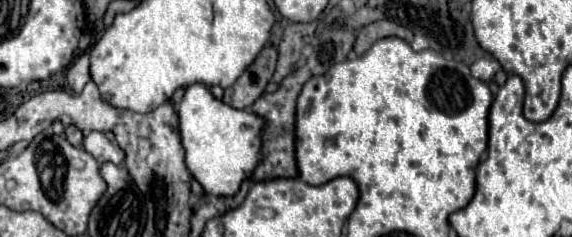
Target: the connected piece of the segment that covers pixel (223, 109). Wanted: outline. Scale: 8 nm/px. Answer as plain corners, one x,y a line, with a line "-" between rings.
190,85
190,87
194,87
194,89
186,89
184,97
178,105
178,129
180,129
180,139
182,139
182,147
184,147
184,163
186,163
188,171
192,173
192,177
200,181
200,185
204,187
206,193
234,195
238,191
240,183
252,175
254,167
260,161
260,129
262,129
264,121
260,121
260,117
256,117
248,111
234,109
234,107
214,99
210,89
206,89
204,85

